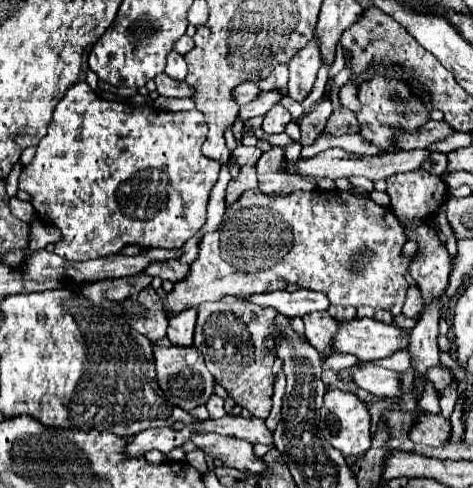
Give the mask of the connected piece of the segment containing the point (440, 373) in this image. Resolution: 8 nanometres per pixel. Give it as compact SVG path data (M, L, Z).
M436 366L436 368L432 368L432 370L428 370L428 380L436 386L436 390L438 392L442 392L448 384L450 384L450 368L446 368L446 366Z

